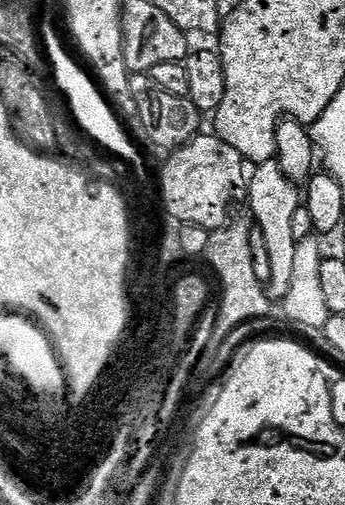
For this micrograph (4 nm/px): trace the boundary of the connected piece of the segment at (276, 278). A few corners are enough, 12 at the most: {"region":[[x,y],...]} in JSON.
{"region":[[277,160],[248,177],[248,202],[270,268],[271,302],[296,267],[291,226],[300,189]]}

